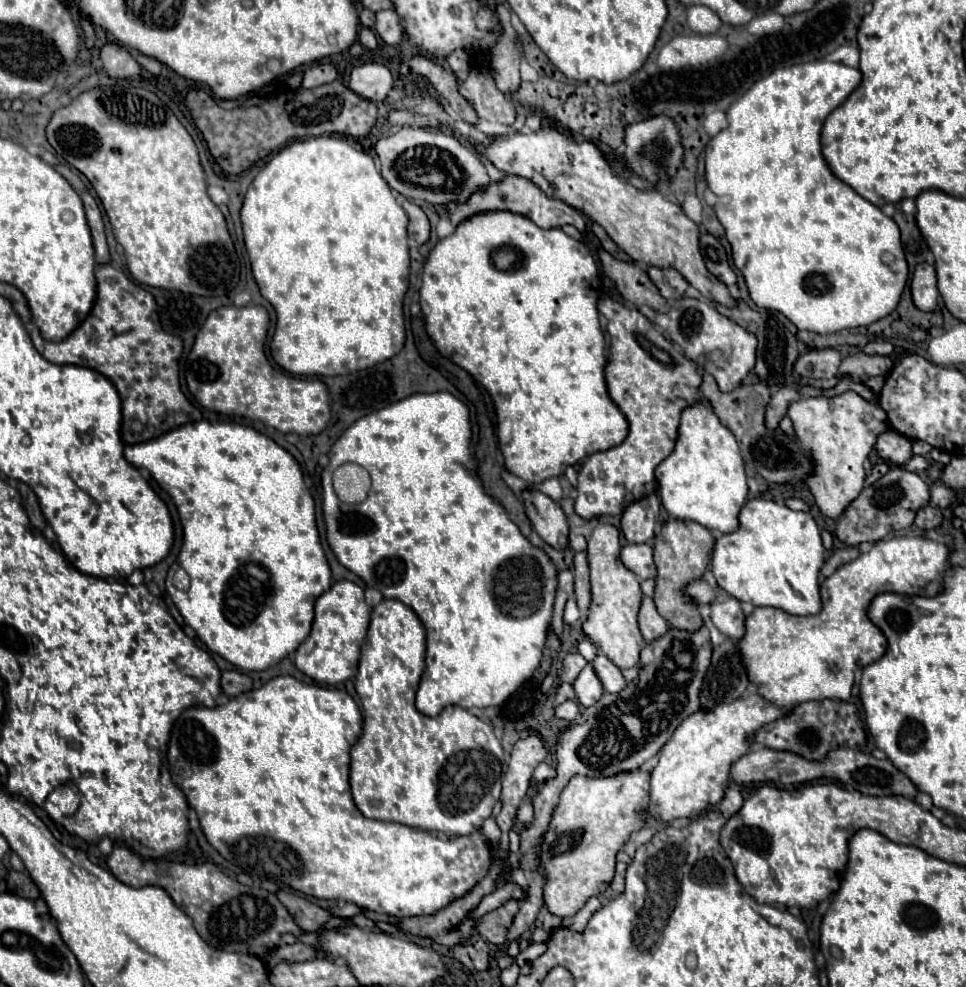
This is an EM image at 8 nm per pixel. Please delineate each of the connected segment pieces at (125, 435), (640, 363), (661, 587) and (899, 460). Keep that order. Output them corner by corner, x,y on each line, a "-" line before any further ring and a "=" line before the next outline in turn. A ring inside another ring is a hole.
109,263
95,265
95,279
97,299
93,309
67,339
47,343
45,359
95,369
115,385
123,405
121,439
127,445
145,443
177,425
199,421
201,409
187,401
179,387
177,359
181,357
183,343
161,331
153,295
=
603,295
597,303
599,313
607,319
607,333
611,337
609,341
609,361
605,365
605,381
609,395
613,403
623,411
623,415
629,421
629,435
625,441
617,447
611,447
607,451
599,451
587,457
579,471
579,485
577,485
577,499
575,499
575,511
583,519
593,519
601,515
619,517
625,507
645,495
651,495
655,491
655,467
673,451
673,443
677,441
677,427
679,427
679,413
703,399
699,391
701,377
695,371
695,365
683,355
683,351
671,343
657,327
641,315
637,309
629,309
627,305
611,299
609,295
=
667,519
661,525
659,537
653,537
653,557
655,557
655,567
657,567
657,577
655,577
655,595
653,601
657,605
657,611
669,619
669,623
677,629
687,629
695,631
697,627
703,625
703,619
697,611
697,607
683,595
683,587
691,579
703,577
703,571
709,563
709,553
713,549
713,537
709,529
695,521
681,521
681,519
=
891,429
883,431
883,433
877,437
875,449
877,449
879,457
881,457
885,463
889,463
889,465
901,467
903,463
907,463
907,461
911,459
911,441
905,439
903,435
893,433

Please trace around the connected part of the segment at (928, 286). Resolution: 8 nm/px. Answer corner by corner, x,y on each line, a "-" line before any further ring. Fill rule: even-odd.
919,263
911,277
911,295
915,307
921,311
933,311
937,305
937,283
935,283
935,269
929,263

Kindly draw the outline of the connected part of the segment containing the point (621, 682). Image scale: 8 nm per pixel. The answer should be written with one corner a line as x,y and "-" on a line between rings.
599,653
591,661
591,665
593,665
593,671
599,677
605,693
617,693
617,691
621,691
627,685
625,679
623,679
623,675
621,675
621,671
603,653

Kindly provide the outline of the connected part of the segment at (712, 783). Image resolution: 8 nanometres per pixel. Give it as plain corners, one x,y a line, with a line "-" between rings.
757,693
741,697
733,703
721,703
721,707
715,707
713,711
697,711
681,721
681,725
675,729
675,733
669,737
669,741
661,747
659,759
653,765
649,773
649,815
669,823
673,819
695,819
703,811
709,811
721,801
723,795
723,781
729,779
729,767
733,761
737,761
741,755
749,749
749,737
765,723
771,723
773,719
785,715
785,711
765,703

